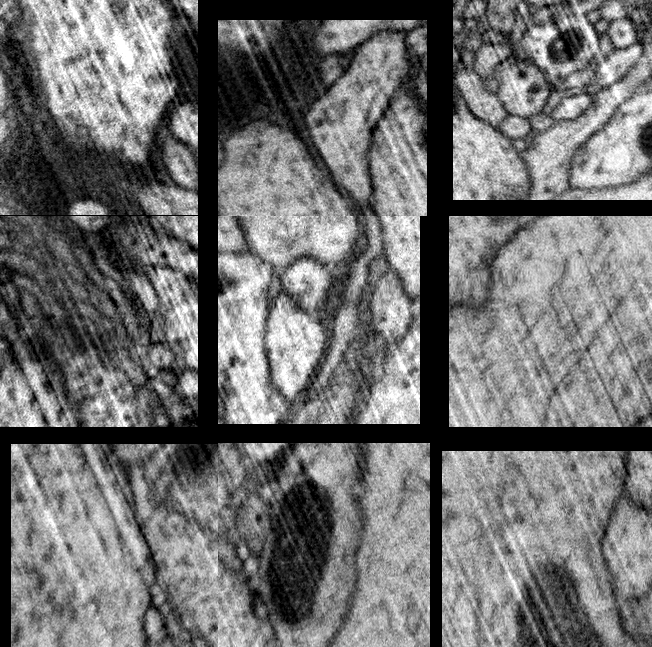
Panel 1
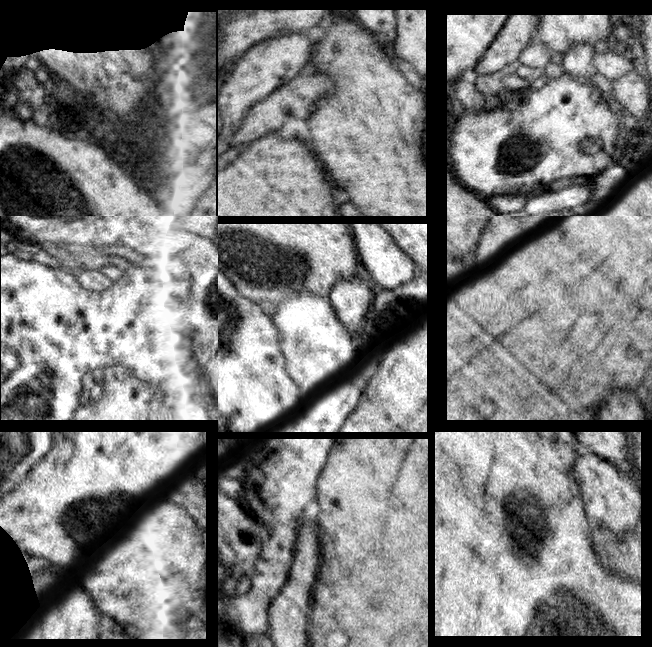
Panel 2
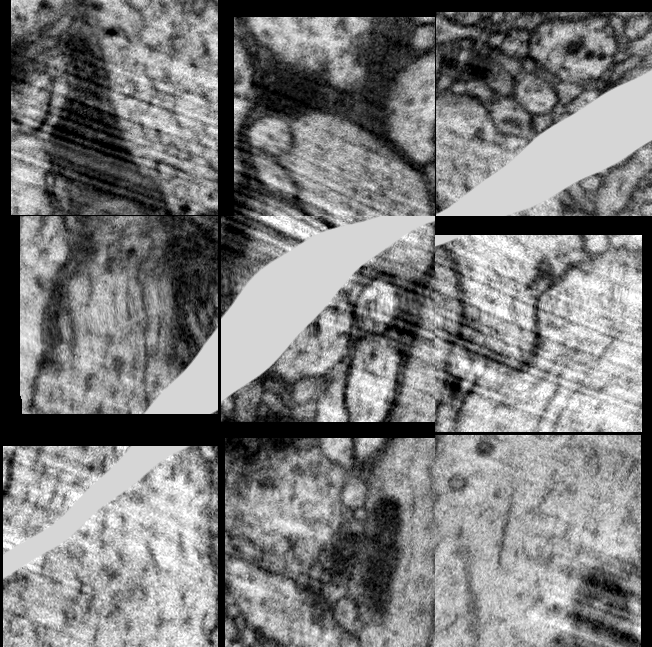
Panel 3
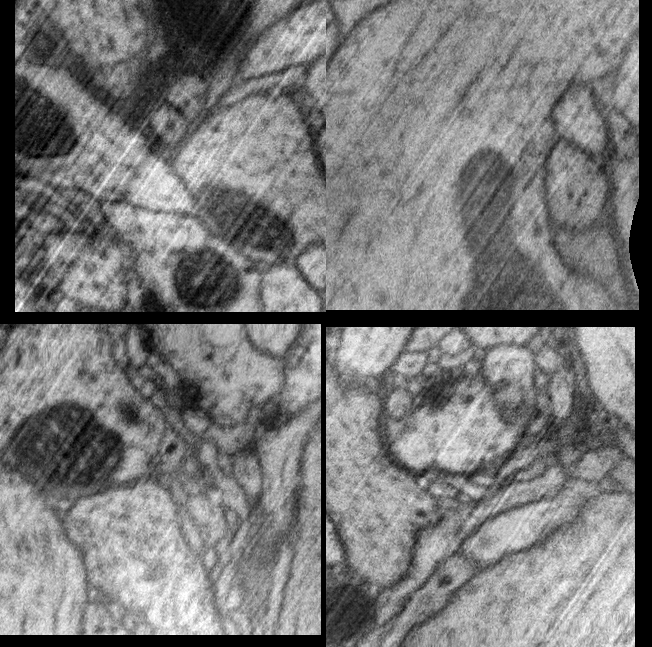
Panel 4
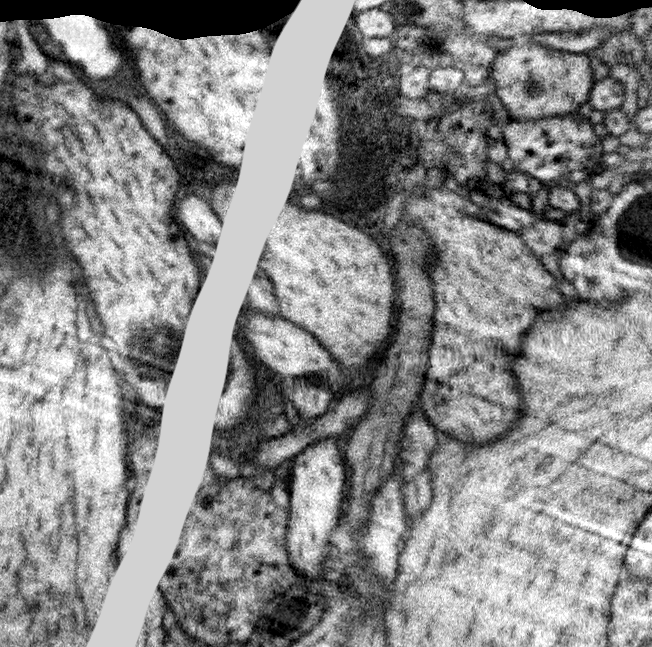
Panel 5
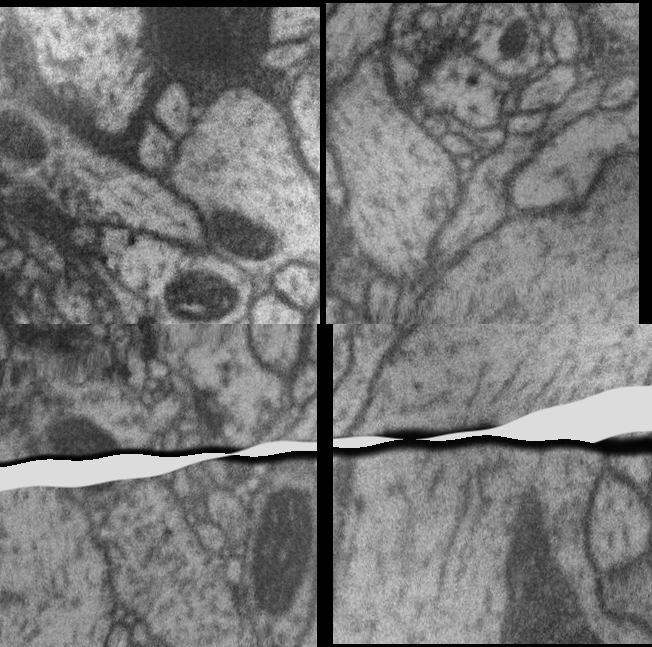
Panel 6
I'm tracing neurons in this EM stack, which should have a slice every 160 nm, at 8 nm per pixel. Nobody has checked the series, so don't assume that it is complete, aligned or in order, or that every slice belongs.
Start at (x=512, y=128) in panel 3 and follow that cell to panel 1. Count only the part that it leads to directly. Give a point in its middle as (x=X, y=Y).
(x=486, y=106)

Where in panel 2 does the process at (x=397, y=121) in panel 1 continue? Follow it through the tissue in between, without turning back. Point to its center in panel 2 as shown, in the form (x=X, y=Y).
(x=369, y=132)

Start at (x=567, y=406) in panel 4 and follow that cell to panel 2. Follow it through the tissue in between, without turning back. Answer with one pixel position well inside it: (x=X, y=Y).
(x=632, y=91)

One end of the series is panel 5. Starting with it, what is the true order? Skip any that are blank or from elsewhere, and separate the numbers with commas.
5, 3, 1, 6, 4, 2

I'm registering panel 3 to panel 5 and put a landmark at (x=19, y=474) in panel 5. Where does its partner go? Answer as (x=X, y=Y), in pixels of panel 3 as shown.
(x=112, y=370)

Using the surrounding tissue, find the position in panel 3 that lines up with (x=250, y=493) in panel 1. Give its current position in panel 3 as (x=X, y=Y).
(x=332, y=505)

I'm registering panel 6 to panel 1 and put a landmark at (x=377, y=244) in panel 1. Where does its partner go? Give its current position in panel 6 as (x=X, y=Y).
(x=360, y=261)

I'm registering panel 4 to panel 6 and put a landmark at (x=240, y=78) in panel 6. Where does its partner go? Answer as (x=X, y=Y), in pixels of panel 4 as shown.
(x=267, y=89)

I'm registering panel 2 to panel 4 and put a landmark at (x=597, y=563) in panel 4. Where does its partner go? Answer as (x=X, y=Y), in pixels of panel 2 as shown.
(x=650, y=216)

